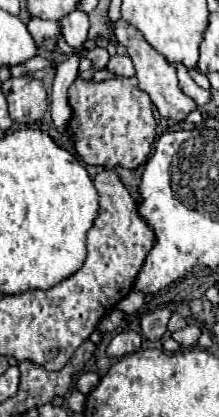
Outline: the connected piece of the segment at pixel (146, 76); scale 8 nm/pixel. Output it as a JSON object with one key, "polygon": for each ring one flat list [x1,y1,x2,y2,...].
{"polygon":[[119,21,113,29,113,35,117,37,119,43,123,43,129,51,129,57,133,59,133,65,135,65,135,77,139,81,139,87,151,97,153,105,157,107,159,115,165,117,165,119,171,119,171,121,185,121,185,117,197,109,197,103,187,97,181,89,179,89,179,83,177,83,177,69,173,63,169,63,159,51,155,51,145,39,139,39,139,35,135,35,135,31,131,31,131,27,123,27,123,21]]}

